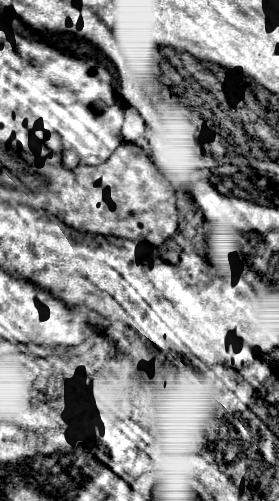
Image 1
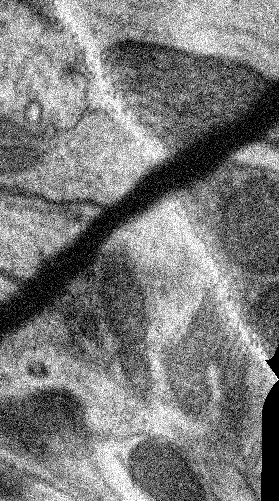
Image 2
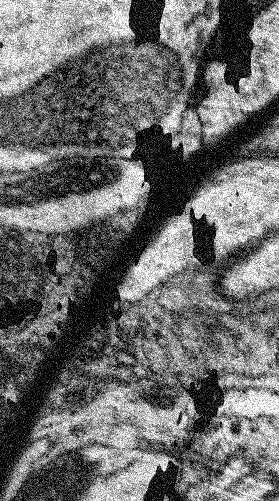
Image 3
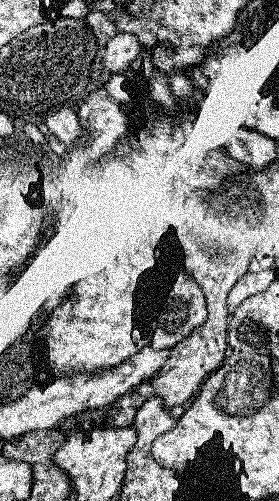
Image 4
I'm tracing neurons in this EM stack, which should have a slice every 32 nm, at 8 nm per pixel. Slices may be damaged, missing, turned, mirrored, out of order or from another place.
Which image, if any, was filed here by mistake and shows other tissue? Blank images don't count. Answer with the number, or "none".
4

